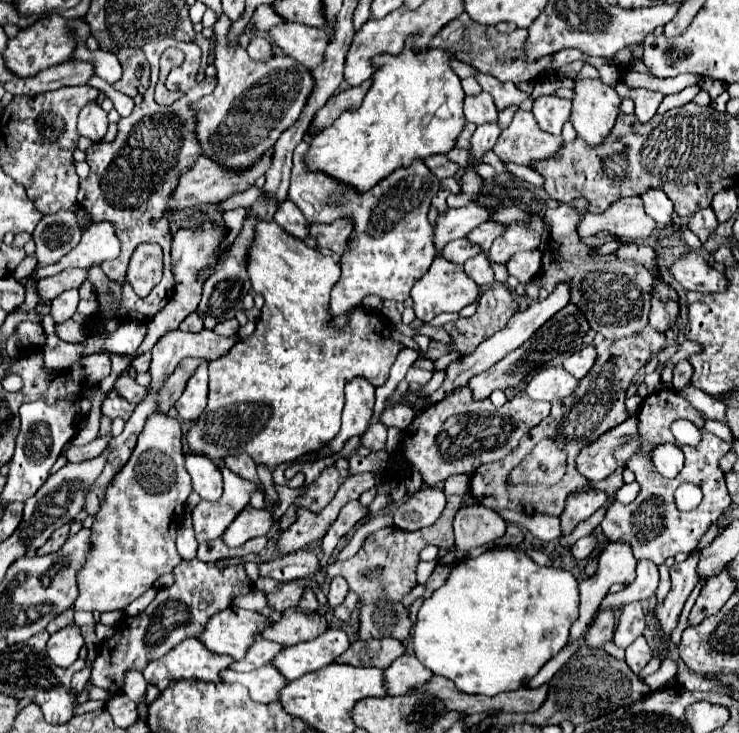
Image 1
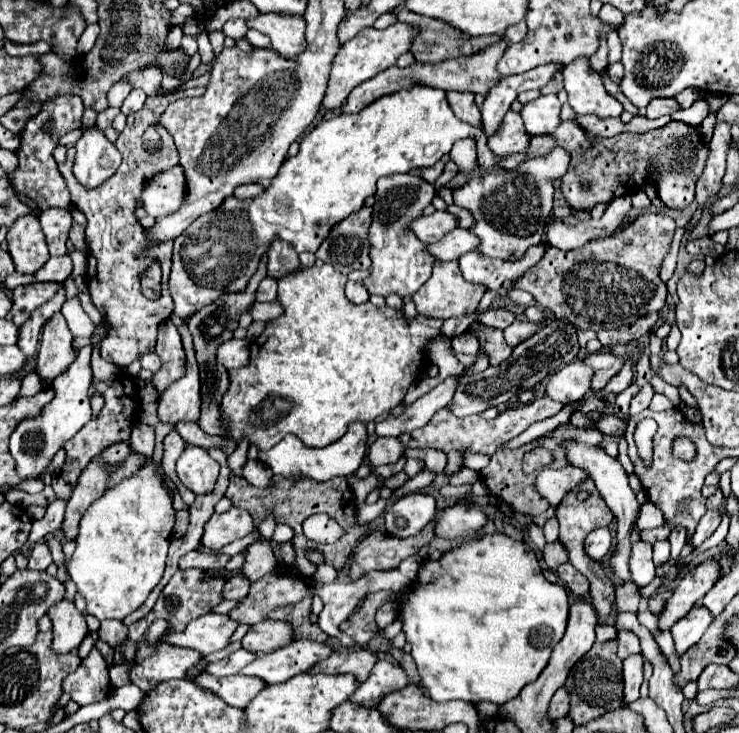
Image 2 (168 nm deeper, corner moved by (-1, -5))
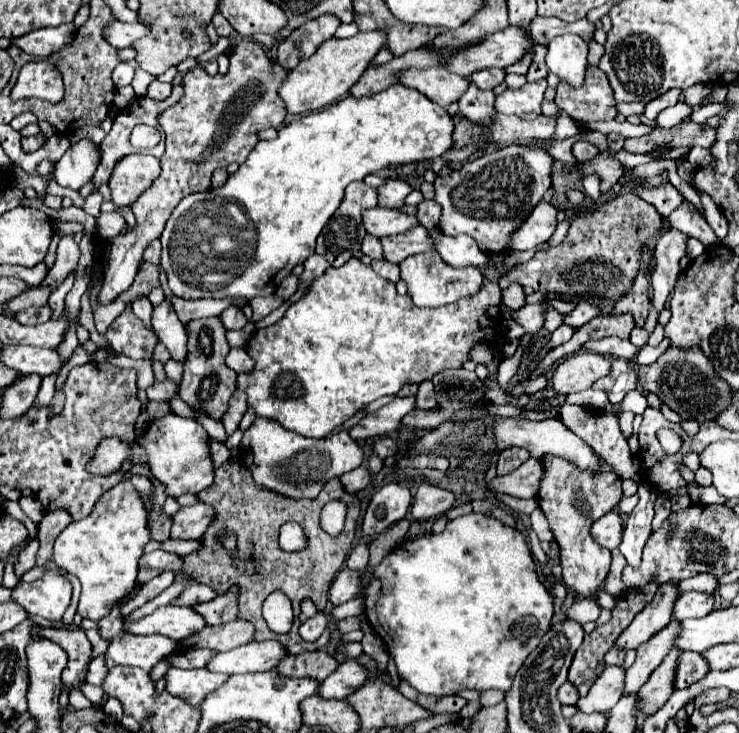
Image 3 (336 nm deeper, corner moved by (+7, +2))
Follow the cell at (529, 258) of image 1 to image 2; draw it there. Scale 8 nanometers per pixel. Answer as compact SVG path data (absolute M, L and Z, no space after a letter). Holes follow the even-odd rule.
M543 243L529 247L525 251L523 259L519 259L519 261L497 261L497 259L485 257L479 251L473 251L459 259L459 267L467 281L483 285L491 291L499 291L505 281L523 277L527 273L527 269L531 269L543 257L543 253L545 253Z

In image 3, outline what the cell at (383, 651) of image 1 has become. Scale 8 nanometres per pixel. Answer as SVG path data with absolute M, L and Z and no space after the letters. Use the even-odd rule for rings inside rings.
M315 650L315 652L303 652L299 656L285 656L279 662L279 666L275 666L275 670L289 678L305 678L307 676L307 678L321 682L337 666L339 666L339 662L335 660L335 656L331 656L323 650Z

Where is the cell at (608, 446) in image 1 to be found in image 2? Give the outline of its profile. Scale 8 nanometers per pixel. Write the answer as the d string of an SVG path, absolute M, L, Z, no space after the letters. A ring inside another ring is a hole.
M563 467L563 469L541 469L535 481L537 491L551 503L557 505L575 485L583 483L587 479L587 471L581 471L577 467Z

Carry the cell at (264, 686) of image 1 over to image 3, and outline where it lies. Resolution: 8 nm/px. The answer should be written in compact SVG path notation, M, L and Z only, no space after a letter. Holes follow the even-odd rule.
M169 668L165 672L165 690L179 696L191 706L199 706L203 696L219 688L227 680L225 674L213 674L205 668L201 670L179 670Z

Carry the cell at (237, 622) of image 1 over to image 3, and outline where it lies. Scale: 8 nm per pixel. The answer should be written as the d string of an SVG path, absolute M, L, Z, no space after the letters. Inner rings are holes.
M161 606L157 608L153 614L129 622L127 616L123 618L123 628L129 634L139 634L139 636L147 636L147 634L161 634L161 636L191 636L199 630L205 628L205 620L193 612L191 608L179 608L179 606Z

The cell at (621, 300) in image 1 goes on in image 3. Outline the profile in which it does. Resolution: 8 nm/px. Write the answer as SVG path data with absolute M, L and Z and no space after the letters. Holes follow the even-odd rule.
M621 194L593 214L579 216L571 222L565 240L545 252L537 252L529 262L515 266L499 278L499 286L507 288L509 282L519 282L535 292L553 294L559 290L569 296L597 294L601 298L621 300L639 272L641 248L661 229L662 217L657 210L643 202L637 194Z

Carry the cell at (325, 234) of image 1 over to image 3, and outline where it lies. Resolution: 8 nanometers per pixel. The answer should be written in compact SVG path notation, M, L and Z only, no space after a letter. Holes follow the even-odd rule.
M351 182L345 188L345 198L341 202L341 208L335 210L335 214L331 216L331 220L323 228L321 236L317 238L317 254L325 256L335 268L343 266L353 256L361 256L359 248L361 248L361 242L367 234L365 226L361 222L361 212L367 208L375 208L375 206L377 206L377 188L371 188L365 182Z

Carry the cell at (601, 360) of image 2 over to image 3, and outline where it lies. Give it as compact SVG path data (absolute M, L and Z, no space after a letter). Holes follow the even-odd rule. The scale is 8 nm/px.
M615 358L611 364L609 376L597 380L593 384L595 390L603 390L611 404L621 404L625 394L637 388L637 374L635 370L621 358Z

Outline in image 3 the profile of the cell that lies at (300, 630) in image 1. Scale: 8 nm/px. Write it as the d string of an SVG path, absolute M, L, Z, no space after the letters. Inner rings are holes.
M231 620L221 626L207 626L203 628L203 632L195 632L195 636L189 636L187 640L179 642L179 646L183 644L187 648L209 648L217 652L227 652L231 648L251 642L253 634L255 628L251 626L251 622Z

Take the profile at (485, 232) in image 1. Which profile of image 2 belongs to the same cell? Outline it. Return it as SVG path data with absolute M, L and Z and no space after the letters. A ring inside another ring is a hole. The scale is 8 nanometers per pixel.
M457 229L427 249L439 261L457 261L461 255L479 249L479 237L475 237L469 229Z

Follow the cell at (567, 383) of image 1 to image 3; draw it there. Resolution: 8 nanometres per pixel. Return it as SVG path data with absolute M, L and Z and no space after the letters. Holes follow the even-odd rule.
M579 350L575 356L569 356L555 368L551 388L563 396L587 390L595 380L607 376L611 370L611 360L611 356Z

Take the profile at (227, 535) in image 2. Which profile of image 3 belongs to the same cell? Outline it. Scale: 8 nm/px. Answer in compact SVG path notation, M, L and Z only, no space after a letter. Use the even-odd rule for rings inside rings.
M193 504L179 508L171 520L171 538L181 540L201 540L209 522L213 520L215 510L209 504Z

